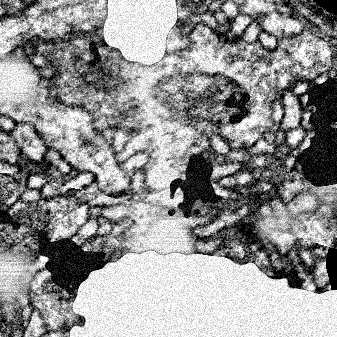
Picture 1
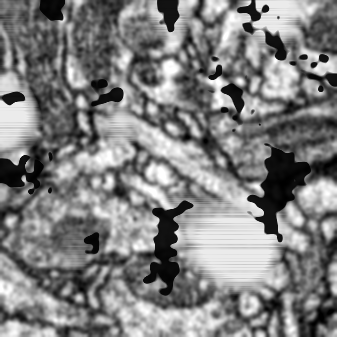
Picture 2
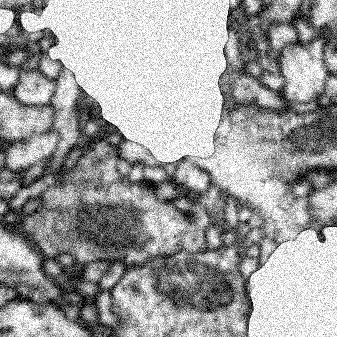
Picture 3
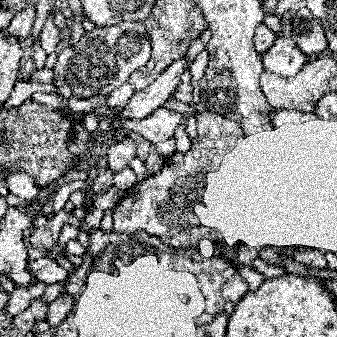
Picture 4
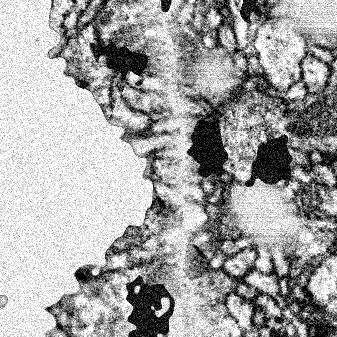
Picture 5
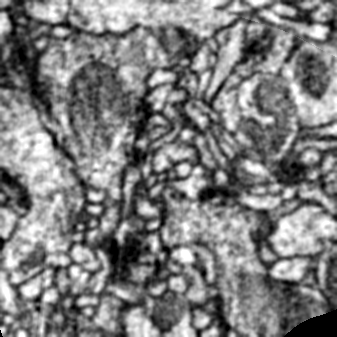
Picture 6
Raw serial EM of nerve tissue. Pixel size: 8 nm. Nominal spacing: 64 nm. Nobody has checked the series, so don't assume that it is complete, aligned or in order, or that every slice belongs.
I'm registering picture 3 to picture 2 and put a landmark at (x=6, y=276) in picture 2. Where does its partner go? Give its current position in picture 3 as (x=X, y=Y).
(x=23, y=255)

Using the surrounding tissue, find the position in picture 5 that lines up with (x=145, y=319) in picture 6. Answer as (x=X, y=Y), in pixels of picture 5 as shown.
(x=314, y=227)

